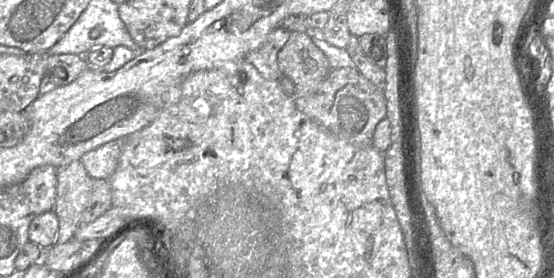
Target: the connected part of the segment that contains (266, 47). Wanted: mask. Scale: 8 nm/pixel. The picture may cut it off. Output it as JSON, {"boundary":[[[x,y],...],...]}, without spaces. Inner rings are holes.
{"boundary":[[[282,26],[276,27],[260,47],[250,51],[244,57],[246,61],[254,65],[263,78],[267,80],[281,78],[282,73],[277,62],[277,54],[289,39],[290,32]]]}

